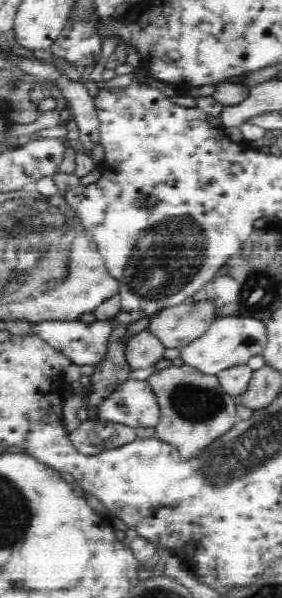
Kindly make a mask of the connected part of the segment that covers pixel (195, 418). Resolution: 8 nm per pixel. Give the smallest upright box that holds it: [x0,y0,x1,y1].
[145,364,237,456]

